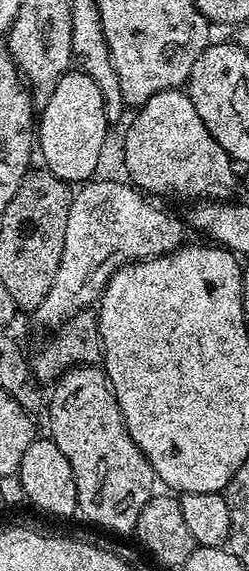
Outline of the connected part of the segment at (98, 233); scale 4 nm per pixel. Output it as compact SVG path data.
M93 178L85 181L82 188L70 197L68 210L68 226L64 229L64 254L60 254L60 270L56 270L56 279L52 282L52 290L48 290L48 298L35 308L32 319L42 328L57 330L63 320L70 320L77 312L97 305L102 299L102 291L108 286L112 274L116 274L126 264L136 260L149 260L151 256L163 256L165 252L174 252L187 243L188 228L174 216L169 216L162 208L157 208L133 183L100 182Z

